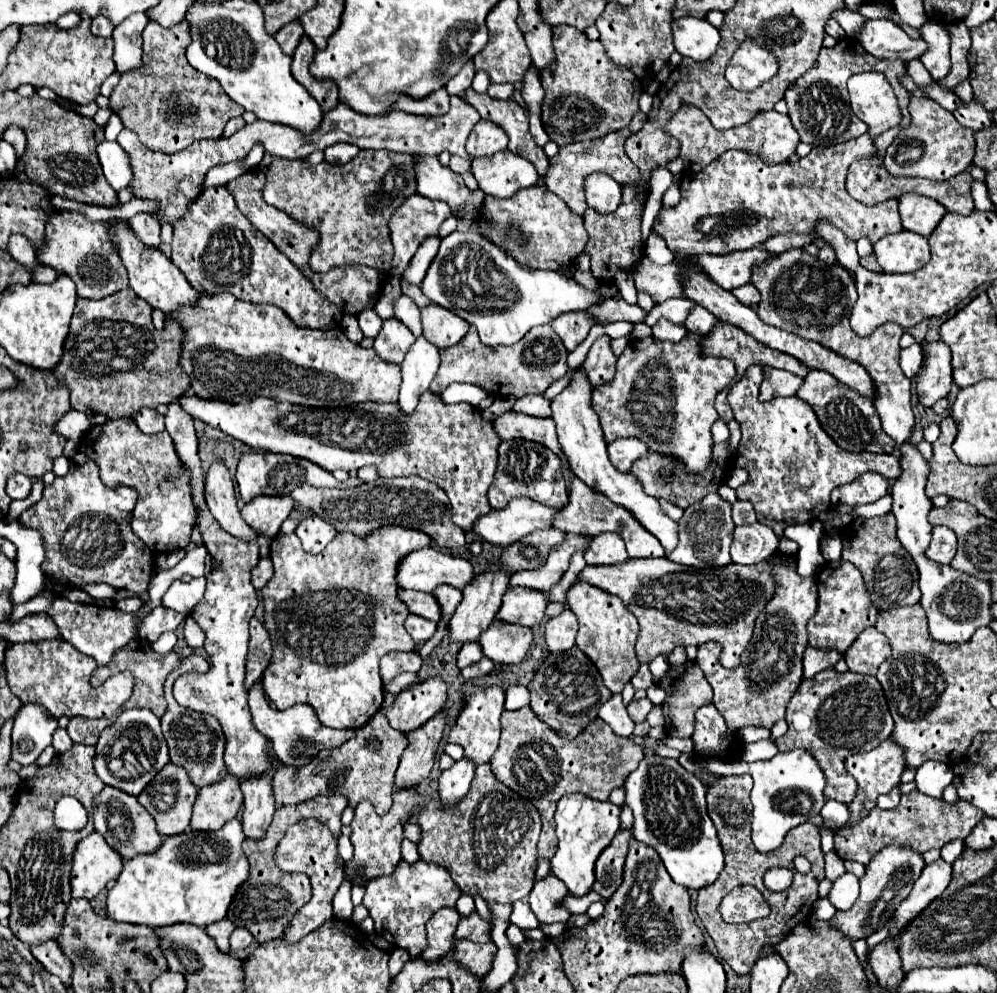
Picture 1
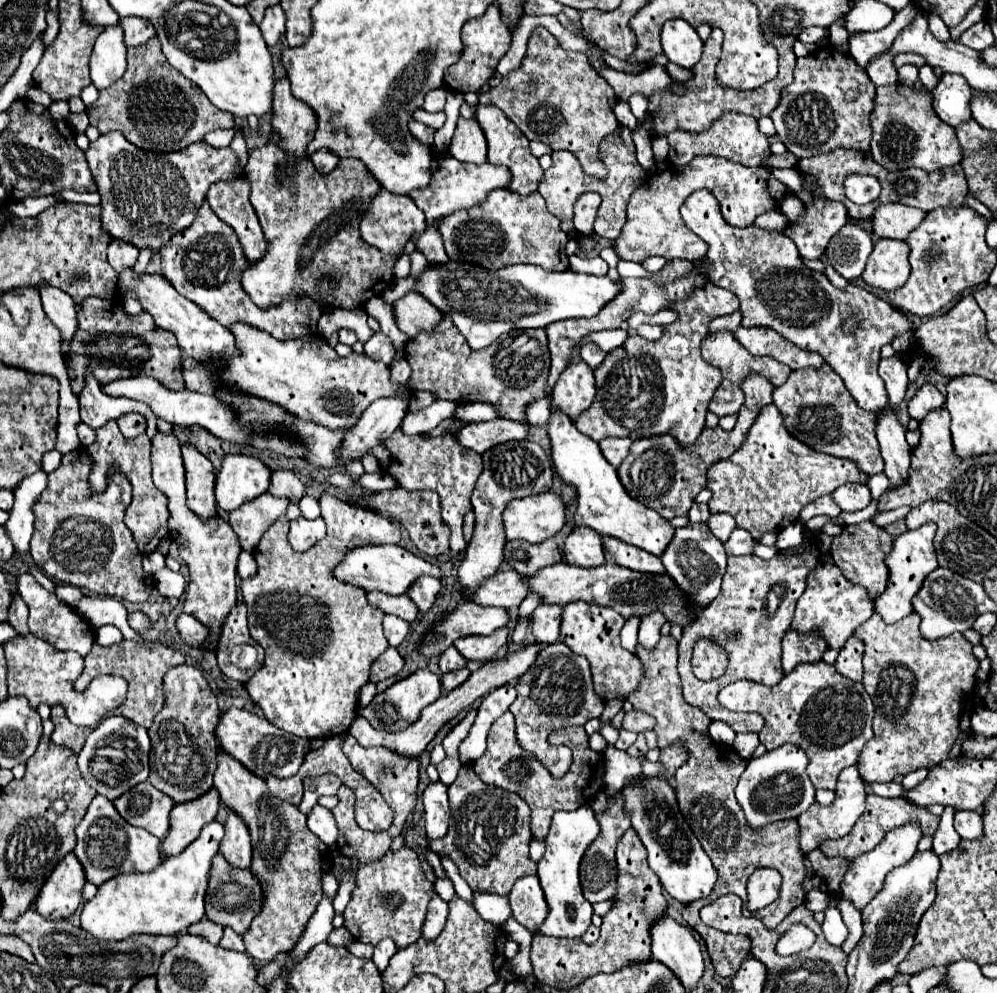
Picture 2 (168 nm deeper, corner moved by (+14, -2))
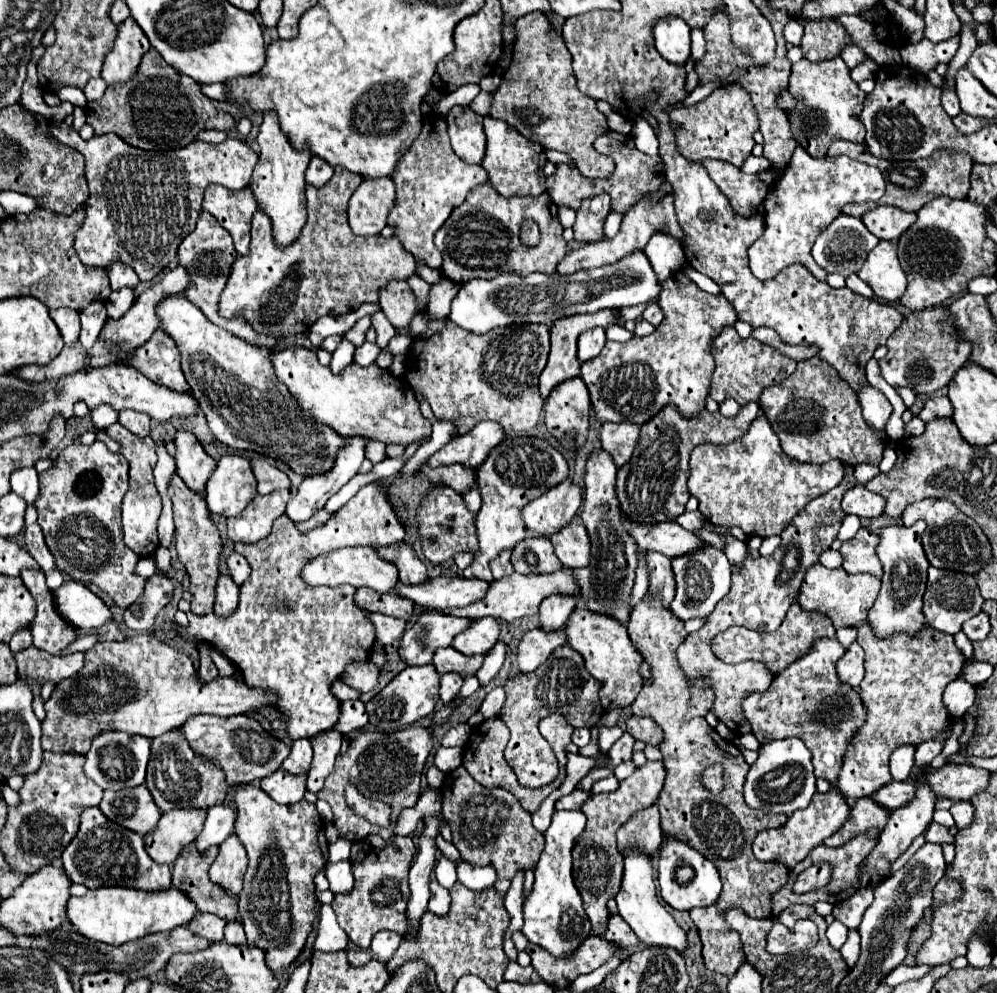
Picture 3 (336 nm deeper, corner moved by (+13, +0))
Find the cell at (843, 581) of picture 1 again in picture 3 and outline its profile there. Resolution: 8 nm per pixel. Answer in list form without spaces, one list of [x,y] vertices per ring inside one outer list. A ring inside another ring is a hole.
[[[814,564],[808,568],[800,594],[798,594],[798,604],[802,610],[814,610],[822,612],[832,618],[834,628],[854,628],[860,622],[866,622],[868,610],[872,608],[876,596],[880,590],[880,580],[870,576],[870,574],[846,574],[844,568],[828,570],[822,564]]]

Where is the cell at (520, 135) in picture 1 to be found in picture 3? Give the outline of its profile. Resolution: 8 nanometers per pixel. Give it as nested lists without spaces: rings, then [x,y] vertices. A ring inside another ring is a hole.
[[[484,116],[484,134],[488,138],[488,148],[482,166],[486,168],[488,182],[496,192],[500,192],[502,196],[538,196],[546,190],[546,176],[542,172],[546,154],[540,144],[526,140],[510,124],[492,116]]]

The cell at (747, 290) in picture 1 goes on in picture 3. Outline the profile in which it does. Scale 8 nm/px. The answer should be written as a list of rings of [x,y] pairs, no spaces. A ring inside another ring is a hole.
[[[670,274],[670,278],[662,284],[658,304],[664,310],[662,324],[650,336],[634,336],[628,342],[606,342],[602,352],[582,364],[580,376],[584,378],[590,396],[592,410],[600,424],[604,422],[634,422],[638,426],[646,424],[652,416],[656,416],[668,404],[674,404],[684,418],[694,418],[706,408],[706,398],[710,394],[710,380],[714,374],[714,358],[710,354],[712,338],[725,326],[734,326],[738,320],[734,306],[724,298],[724,294],[706,294],[694,282],[690,282],[684,274]]]

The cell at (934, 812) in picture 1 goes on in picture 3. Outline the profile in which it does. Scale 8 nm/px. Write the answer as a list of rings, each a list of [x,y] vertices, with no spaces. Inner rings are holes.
[[[872,796],[858,798],[854,802],[854,814],[850,816],[850,822],[846,822],[846,826],[842,826],[842,830],[838,830],[838,834],[826,838],[824,844],[830,848],[838,848],[838,846],[844,846],[846,842],[850,842],[852,838],[868,832],[870,828],[884,830],[888,818],[890,818],[890,810],[880,806]]]

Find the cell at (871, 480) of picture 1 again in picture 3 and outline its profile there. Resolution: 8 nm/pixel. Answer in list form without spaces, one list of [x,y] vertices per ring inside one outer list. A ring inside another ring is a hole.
[[[854,486],[842,498],[842,510],[846,514],[856,514],[860,518],[874,518],[884,512],[886,500],[880,494],[866,490],[864,486]]]

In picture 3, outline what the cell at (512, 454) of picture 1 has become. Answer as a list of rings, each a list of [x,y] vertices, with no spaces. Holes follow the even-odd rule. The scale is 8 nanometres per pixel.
[[[508,436],[500,442],[488,458],[478,468],[478,490],[482,496],[482,508],[476,516],[476,536],[478,536],[478,552],[474,554],[474,562],[464,570],[466,578],[486,578],[494,580],[490,572],[490,560],[496,558],[502,550],[514,548],[524,536],[526,528],[520,520],[520,510],[534,498],[542,496],[556,484],[560,484],[568,476],[568,464],[564,456],[550,446],[546,438],[536,436]]]

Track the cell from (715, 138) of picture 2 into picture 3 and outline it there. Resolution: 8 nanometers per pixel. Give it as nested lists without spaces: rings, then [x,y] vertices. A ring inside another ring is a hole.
[[[732,84],[730,88],[716,88],[708,98],[694,106],[672,110],[670,124],[678,150],[686,160],[698,162],[704,158],[718,158],[734,166],[742,166],[756,144],[754,132],[758,130],[758,116],[750,96],[740,86]]]

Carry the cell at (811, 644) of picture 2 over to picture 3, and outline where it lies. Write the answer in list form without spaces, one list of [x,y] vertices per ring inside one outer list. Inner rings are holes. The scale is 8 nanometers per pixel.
[[[794,602],[786,614],[786,620],[778,628],[778,632],[762,634],[762,632],[754,632],[754,630],[748,630],[742,626],[730,626],[728,630],[720,632],[718,638],[712,640],[712,652],[728,664],[736,664],[742,660],[762,660],[770,668],[772,674],[778,674],[786,666],[790,666],[794,660],[808,654],[818,638],[834,638],[834,634],[836,634],[836,630],[834,630],[830,618],[826,618],[826,614],[804,612]]]

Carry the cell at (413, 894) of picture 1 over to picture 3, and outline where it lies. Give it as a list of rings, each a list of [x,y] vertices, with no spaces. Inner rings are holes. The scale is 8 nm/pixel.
[[[396,838],[396,848],[370,848],[366,852],[366,858],[358,864],[354,864],[352,872],[356,878],[356,886],[350,894],[336,894],[332,908],[338,916],[340,928],[348,934],[348,938],[358,946],[368,950],[372,936],[380,930],[392,930],[400,936],[406,936],[410,930],[410,920],[406,916],[410,888],[408,888],[408,870],[414,862],[416,846],[412,838]],[[386,898],[390,898],[390,906],[386,904]]]

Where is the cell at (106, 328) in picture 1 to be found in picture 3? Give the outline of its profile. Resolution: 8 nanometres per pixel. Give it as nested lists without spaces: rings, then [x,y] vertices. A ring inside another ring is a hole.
[[[156,330],[146,344],[136,348],[130,360],[124,360],[124,364],[148,374],[148,378],[170,390],[176,392],[188,390],[188,382],[180,368],[178,348],[164,330]],[[140,354],[148,354],[148,356],[140,356]]]

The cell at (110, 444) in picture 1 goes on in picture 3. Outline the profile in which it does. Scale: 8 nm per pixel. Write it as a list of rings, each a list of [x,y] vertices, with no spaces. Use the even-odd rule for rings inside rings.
[[[118,422],[112,424],[112,426],[108,426],[104,432],[112,440],[118,442],[122,456],[130,464],[130,490],[126,492],[126,498],[124,498],[124,504],[122,504],[122,532],[124,532],[124,542],[138,556],[150,556],[160,546],[158,534],[156,534],[156,526],[158,526],[158,518],[162,514],[162,498],[160,498],[160,494],[156,490],[154,476],[152,476],[152,470],[156,466],[154,440],[150,436],[146,436],[146,438],[134,436],[134,434],[126,432]]]

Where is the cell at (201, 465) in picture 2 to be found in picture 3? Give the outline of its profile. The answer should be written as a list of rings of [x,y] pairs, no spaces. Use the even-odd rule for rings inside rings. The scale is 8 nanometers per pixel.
[[[176,432],[176,472],[196,494],[204,494],[206,482],[212,476],[216,462],[204,452],[192,432]]]

